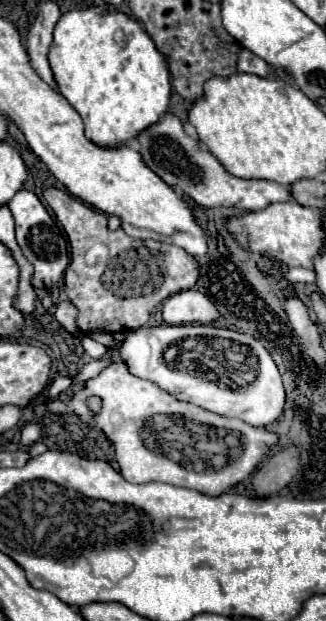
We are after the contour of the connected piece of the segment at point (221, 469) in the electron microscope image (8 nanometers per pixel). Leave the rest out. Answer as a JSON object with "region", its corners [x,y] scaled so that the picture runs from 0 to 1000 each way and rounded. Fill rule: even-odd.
{"region":[[[377,581],[340,585],[298,607],[273,610],[261,623],[224,636],[224,649],[144,643],[138,659],[144,665],[181,662],[236,668],[248,681],[304,688],[334,710],[359,717],[359,746],[371,765],[396,778],[494,775],[543,784],[604,787],[629,797],[690,794],[702,784],[758,771],[807,742],[813,726],[825,733],[831,720],[856,707],[850,697],[819,691],[764,691],[764,684],[739,675],[678,671],[617,655],[592,655],[586,649],[531,643],[482,620],[402,604]],[[273,636],[304,636],[316,643],[316,659],[304,668],[273,665],[261,652]]]}

